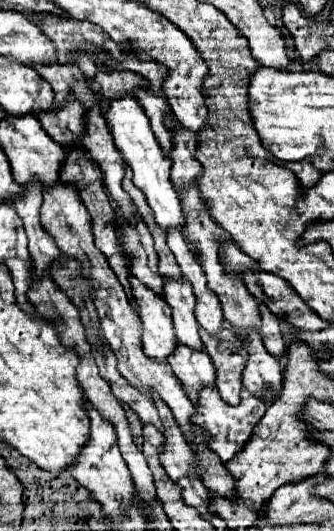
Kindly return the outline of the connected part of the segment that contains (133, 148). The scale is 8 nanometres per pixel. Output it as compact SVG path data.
M126 95L126 97L118 97L118 99L108 99L108 109L104 111L104 119L106 125L114 137L114 145L118 147L118 151L124 155L124 159L128 161L128 167L134 173L134 185L144 191L148 205L152 207L154 215L156 215L156 223L160 225L160 229L168 231L168 229L180 229L184 233L184 213L182 213L182 205L178 199L178 193L170 181L170 169L172 169L172 161L168 157L162 155L162 149L152 133L150 121L144 113L144 109L140 109L136 97Z

